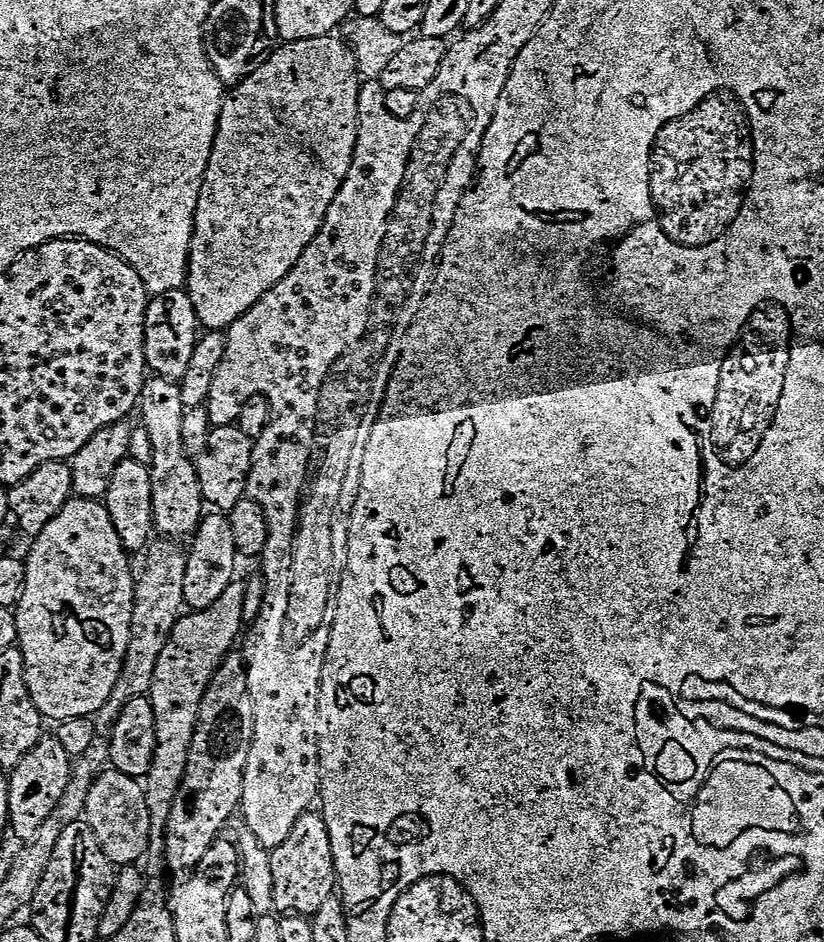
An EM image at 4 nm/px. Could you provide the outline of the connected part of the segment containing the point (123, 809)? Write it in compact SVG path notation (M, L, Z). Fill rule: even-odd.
M96 784L84 800L84 812L88 815L87 827L96 835L103 859L116 866L132 864L135 860L136 863L143 861L152 829L150 810L147 809L147 798L143 791L131 792L128 788L112 789L108 784Z

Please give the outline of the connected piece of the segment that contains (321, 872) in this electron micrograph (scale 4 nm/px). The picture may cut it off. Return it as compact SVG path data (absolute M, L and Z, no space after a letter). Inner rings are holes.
M304 813L290 832L290 836L271 851L268 871L272 874L273 886L270 893L274 898L273 909L280 914L295 914L310 918L323 904L335 895L338 884L336 860L330 842L329 828L323 815Z

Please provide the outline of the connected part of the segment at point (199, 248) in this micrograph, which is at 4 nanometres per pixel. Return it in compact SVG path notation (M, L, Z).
M333 35L285 43L280 46L284 48L277 47L272 57L262 66L258 66L258 70L254 70L250 78L235 85L227 93L218 122L217 136L214 138L214 146L210 154L210 162L198 198L186 283L187 294L192 299L194 310L205 329L227 330L235 320L246 315L267 292L274 290L274 286L278 286L278 282L282 282L282 278L286 278L290 270L294 270L298 258L302 258L306 246L314 242L318 230L324 225L326 210L330 210L330 202L334 202L342 182L346 182L344 168L350 170L352 163L348 160L348 156L354 158L356 149L356 145L352 143L352 124L360 124L359 96L362 79L360 76L352 76L352 65L355 64L355 60L348 60L349 52L344 52L340 44L332 44L332 41Z

